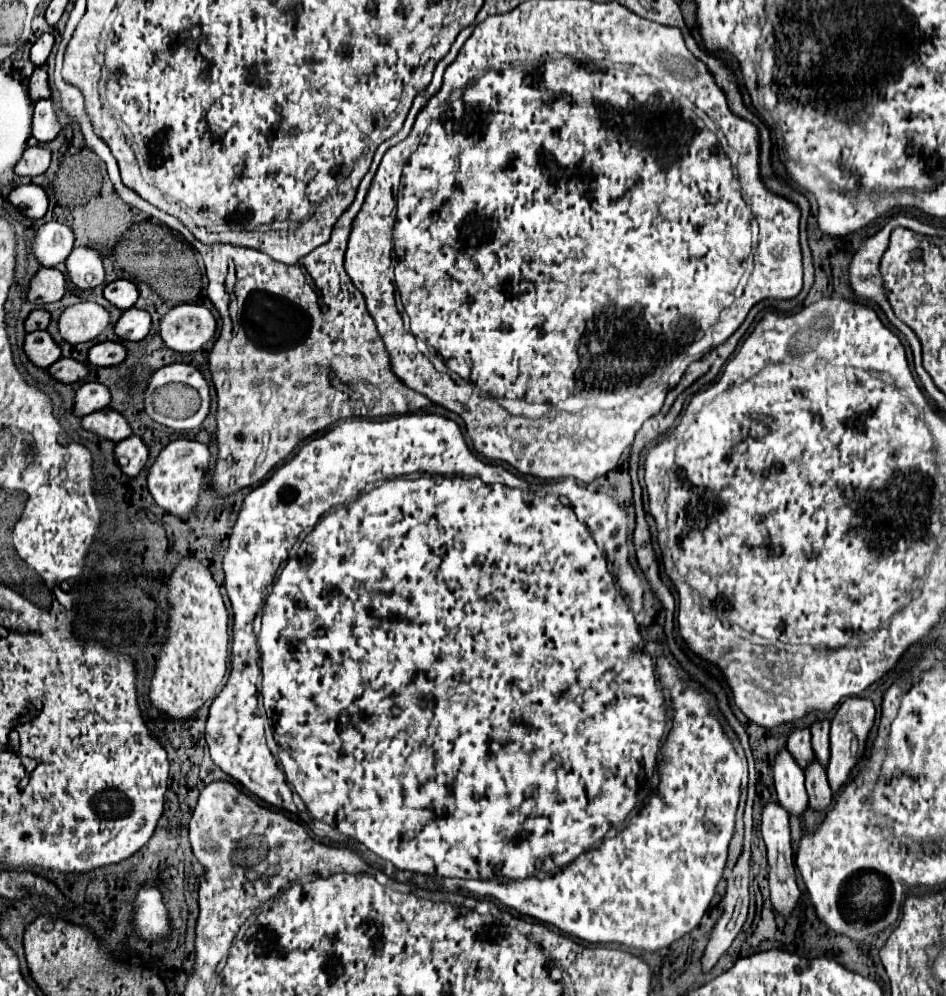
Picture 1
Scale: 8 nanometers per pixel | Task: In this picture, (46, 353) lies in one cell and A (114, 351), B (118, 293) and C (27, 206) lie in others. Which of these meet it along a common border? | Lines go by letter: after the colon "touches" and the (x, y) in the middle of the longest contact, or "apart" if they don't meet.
A: apart
B: apart
C: apart

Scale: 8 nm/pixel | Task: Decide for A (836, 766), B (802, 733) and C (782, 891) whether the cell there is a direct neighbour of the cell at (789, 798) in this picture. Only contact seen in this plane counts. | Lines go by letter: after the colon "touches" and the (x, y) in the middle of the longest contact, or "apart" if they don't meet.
A: apart
B: touches (794, 756)
C: touches (782, 806)

